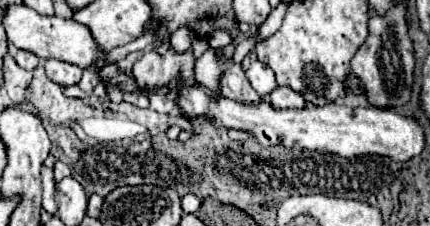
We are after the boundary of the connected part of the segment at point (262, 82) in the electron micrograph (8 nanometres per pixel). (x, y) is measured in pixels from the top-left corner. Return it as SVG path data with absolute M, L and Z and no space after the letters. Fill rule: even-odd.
M254 60L250 64L250 68L246 70L246 78L250 80L252 88L264 98L268 96L278 84L276 84L276 78L272 76L272 70L266 66L266 64L260 64L258 60Z

